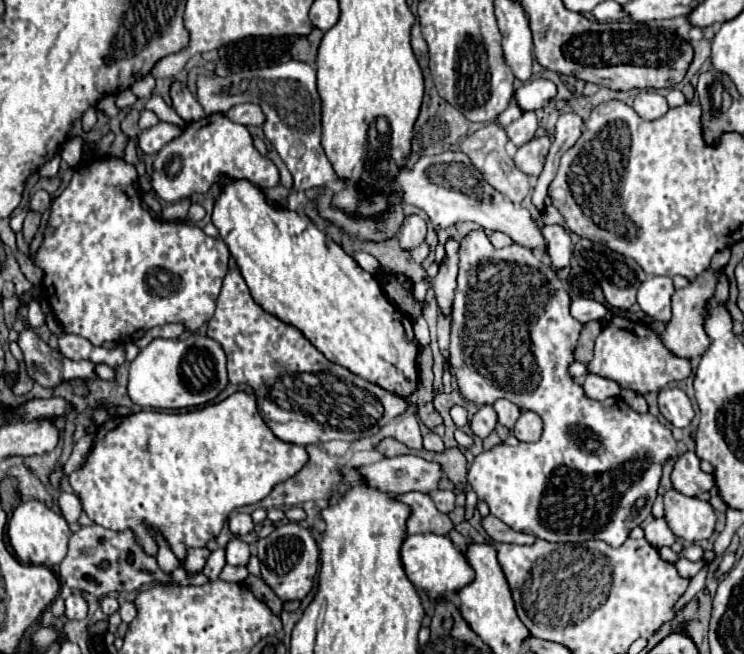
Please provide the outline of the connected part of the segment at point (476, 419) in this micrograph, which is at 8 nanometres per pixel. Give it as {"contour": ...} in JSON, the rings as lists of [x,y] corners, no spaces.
{"contour":[[[491,405],[479,407],[479,411],[469,421],[471,433],[477,435],[477,437],[481,437],[481,439],[485,439],[487,435],[491,435],[493,429],[495,429],[495,425],[497,425],[497,415],[495,415],[495,411],[493,411]]]}

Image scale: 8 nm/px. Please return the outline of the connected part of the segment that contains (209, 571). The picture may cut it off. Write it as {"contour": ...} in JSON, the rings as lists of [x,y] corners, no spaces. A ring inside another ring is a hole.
{"contour":[[[217,549],[217,551],[211,553],[211,557],[209,557],[203,573],[205,573],[205,577],[207,577],[209,581],[217,581],[223,567],[225,567],[225,551],[223,551],[223,549]]]}

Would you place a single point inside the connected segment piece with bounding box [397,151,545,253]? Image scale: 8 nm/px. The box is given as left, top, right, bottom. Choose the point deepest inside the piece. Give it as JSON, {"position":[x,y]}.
{"position":[444,186]}

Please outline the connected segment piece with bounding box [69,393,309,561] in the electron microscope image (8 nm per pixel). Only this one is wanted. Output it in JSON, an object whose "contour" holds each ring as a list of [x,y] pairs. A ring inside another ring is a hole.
{"contour":[[[235,393],[225,401],[199,411],[139,411],[105,421],[97,427],[85,463],[69,475],[69,483],[93,523],[113,531],[133,531],[135,541],[149,555],[157,555],[157,541],[151,531],[159,531],[177,559],[185,561],[191,547],[205,547],[209,539],[219,535],[233,509],[259,503],[277,483],[295,475],[307,459],[307,451],[301,445],[283,443],[271,433],[257,411],[253,395]]]}

